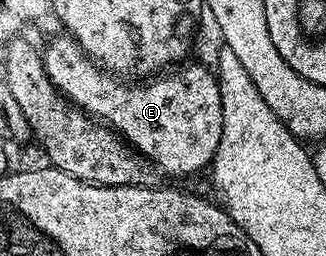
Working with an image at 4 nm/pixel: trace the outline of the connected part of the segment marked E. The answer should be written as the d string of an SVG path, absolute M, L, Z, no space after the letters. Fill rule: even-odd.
M69 35L54 37L41 50L42 65L46 68L48 79L59 93L73 101L79 109L101 119L110 128L121 133L129 145L153 163L155 170L167 173L170 177L190 177L202 168L209 166L216 155L220 143L224 115L220 107L220 87L217 76L202 65L183 64L173 71L163 72L145 83L129 85L129 80L119 79L113 73L107 73L86 54L78 42Z

